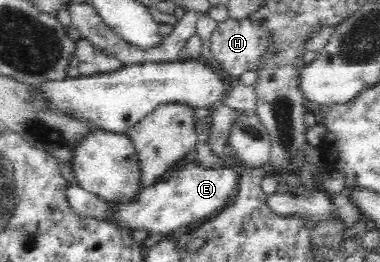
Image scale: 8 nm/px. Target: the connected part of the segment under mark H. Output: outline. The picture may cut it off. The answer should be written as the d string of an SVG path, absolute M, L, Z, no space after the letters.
M227 18L216 25L207 45L223 71L239 78L257 67L257 59L267 47L267 32L249 18Z

